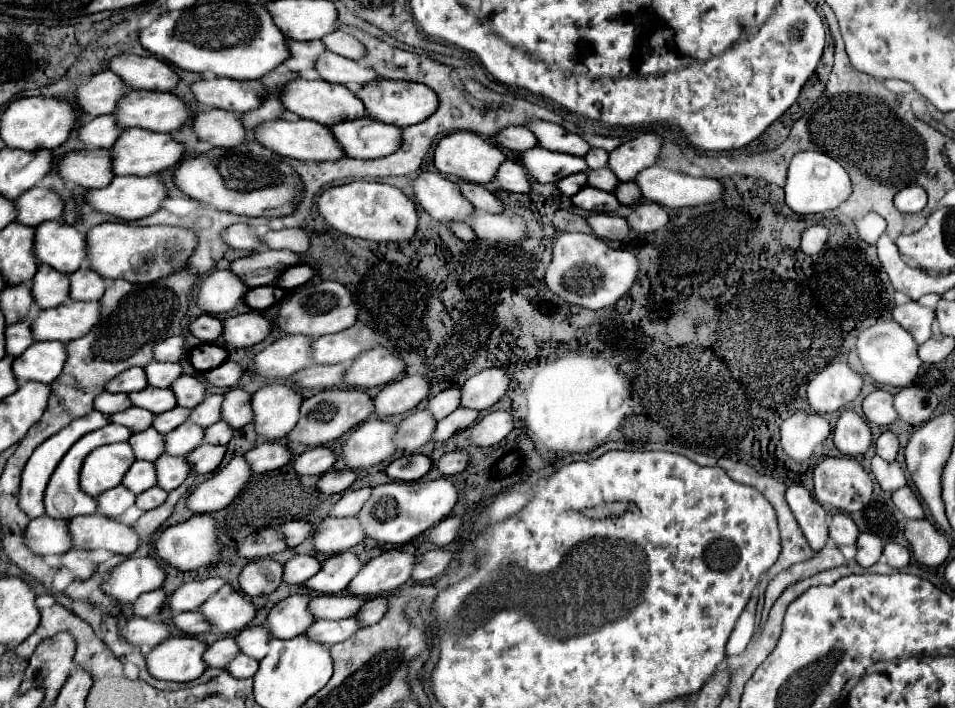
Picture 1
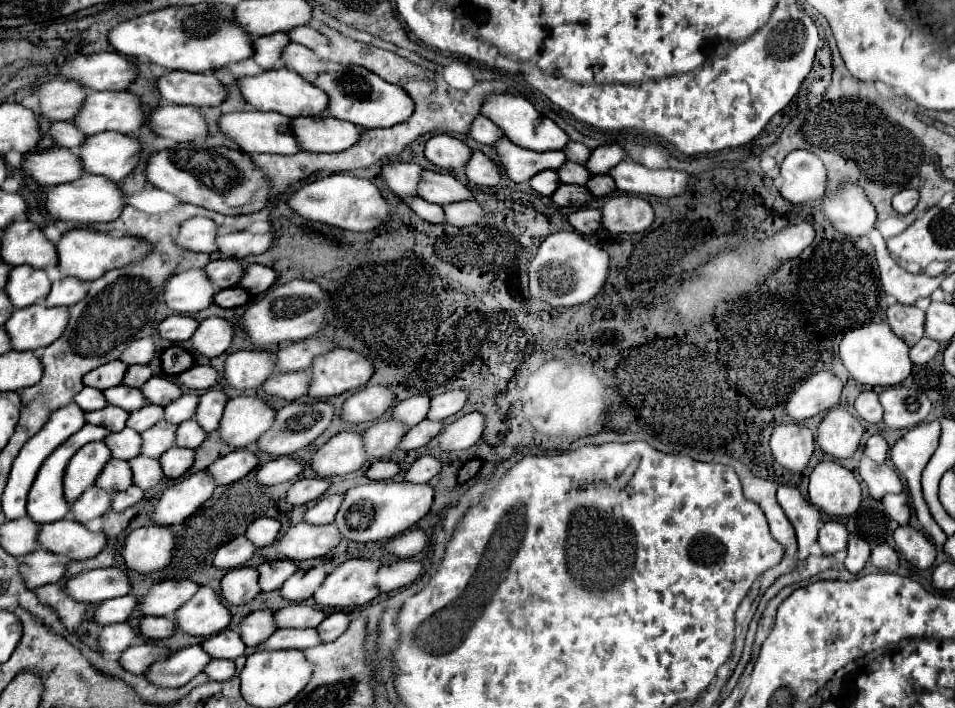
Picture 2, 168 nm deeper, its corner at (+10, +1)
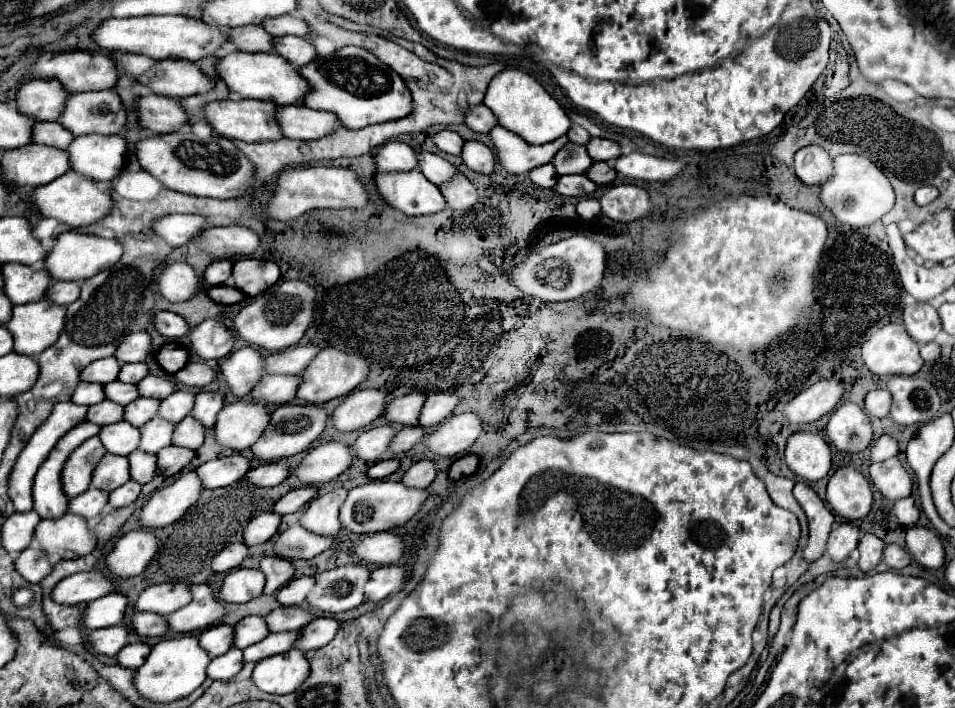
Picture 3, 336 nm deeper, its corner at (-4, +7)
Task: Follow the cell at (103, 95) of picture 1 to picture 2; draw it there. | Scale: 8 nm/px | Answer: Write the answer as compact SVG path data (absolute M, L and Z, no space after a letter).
M51 78L39 84L35 94L39 98L37 106L39 116L47 118L49 122L57 122L57 120L73 120L89 90L79 86L77 82Z

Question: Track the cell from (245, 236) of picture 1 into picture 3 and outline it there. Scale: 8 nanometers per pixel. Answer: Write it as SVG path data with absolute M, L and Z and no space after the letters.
M171 214L165 218L159 218L153 224L155 232L165 238L169 244L173 246L183 246L187 242L191 242L193 238L197 238L205 228L207 228L207 218L193 214Z

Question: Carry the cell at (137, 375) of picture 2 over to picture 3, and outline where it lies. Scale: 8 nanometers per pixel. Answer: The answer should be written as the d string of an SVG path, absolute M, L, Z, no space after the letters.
M145 362L139 364L123 364L119 378L121 382L129 382L129 384L137 384L139 380L143 380L149 374L149 366Z

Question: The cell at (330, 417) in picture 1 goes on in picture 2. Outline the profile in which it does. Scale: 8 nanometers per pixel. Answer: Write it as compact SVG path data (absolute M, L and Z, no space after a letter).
M311 400L311 402L291 402L277 410L275 414L275 424L261 434L257 440L257 448L261 452L267 452L271 456L291 456L293 452L309 446L333 420L333 406L321 400Z

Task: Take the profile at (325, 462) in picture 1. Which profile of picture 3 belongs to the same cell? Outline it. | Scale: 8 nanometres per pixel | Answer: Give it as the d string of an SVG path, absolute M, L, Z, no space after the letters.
M279 460L279 462L269 462L269 464L261 464L253 470L247 472L247 480L253 482L255 486L263 486L263 488L271 488L281 484L289 474L293 472L293 466L287 460Z

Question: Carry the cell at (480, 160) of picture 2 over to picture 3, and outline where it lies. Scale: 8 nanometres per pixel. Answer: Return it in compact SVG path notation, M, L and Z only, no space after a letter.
M465 142L461 158L467 164L467 168L471 168L475 172L491 174L495 170L495 154L489 146L485 146L481 142Z

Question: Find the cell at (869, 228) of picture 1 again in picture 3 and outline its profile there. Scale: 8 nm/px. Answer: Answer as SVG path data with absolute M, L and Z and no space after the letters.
M843 154L835 160L835 176L821 186L821 202L833 212L833 216L849 224L851 228L865 228L881 220L895 204L895 194L885 178L885 174L865 156L855 154Z

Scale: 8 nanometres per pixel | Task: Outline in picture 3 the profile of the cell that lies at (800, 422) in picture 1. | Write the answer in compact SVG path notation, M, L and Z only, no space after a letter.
M793 432L787 440L785 462L805 480L821 480L831 468L831 450L821 434Z

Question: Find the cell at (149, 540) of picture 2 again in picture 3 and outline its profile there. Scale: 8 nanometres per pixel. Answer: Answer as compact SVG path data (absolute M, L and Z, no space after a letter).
M149 528L129 532L115 542L113 552L107 556L107 568L121 578L137 576L155 558L157 544L159 540Z

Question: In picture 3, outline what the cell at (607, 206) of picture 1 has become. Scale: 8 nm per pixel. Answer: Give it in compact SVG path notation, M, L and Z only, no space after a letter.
M585 174L579 176L559 176L555 190L563 196L575 196L575 198L585 198L591 196L597 190L597 184L593 184Z

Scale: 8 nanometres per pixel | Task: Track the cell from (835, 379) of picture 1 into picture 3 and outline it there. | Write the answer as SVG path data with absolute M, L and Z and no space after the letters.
M829 378L819 380L811 388L797 394L785 408L785 418L791 424L811 424L829 414L841 400L845 388L841 382Z

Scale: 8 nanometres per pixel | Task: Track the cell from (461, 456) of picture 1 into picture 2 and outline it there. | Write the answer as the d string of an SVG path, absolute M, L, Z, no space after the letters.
M421 456L413 462L413 466L405 472L405 482L411 484L427 484L441 470L441 462L433 456Z

